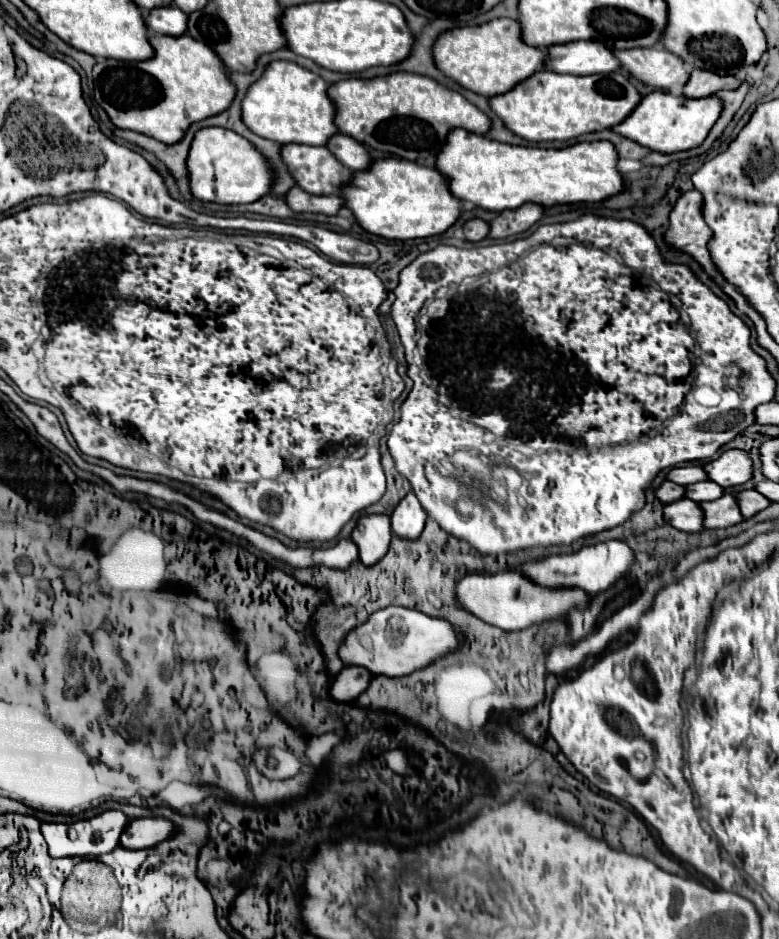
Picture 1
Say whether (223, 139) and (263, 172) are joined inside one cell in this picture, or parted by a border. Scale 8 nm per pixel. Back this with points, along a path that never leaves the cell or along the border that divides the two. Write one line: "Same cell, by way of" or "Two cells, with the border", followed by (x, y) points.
Same cell, by way of (243, 154)

